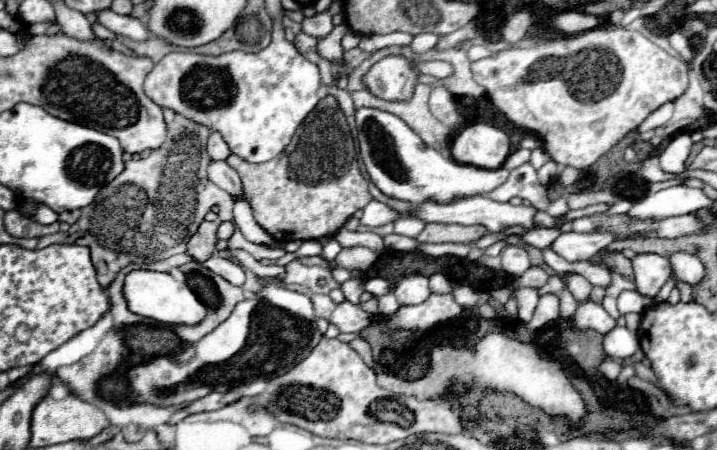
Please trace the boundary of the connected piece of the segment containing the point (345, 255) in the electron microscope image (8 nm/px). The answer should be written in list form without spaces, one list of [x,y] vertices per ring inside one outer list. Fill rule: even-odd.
[[[342,249],[338,253],[336,263],[344,269],[362,269],[368,271],[368,267],[376,261],[376,253],[358,253],[358,249]]]

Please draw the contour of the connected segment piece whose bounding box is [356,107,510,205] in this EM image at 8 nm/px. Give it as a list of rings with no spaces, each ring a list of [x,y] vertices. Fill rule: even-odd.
[[[370,107],[358,109],[356,129],[358,129],[360,155],[374,185],[384,195],[402,199],[414,205],[426,199],[436,199],[446,203],[458,197],[490,193],[494,187],[502,185],[510,175],[506,167],[488,171],[488,169],[472,167],[472,165],[460,165],[454,159],[444,157],[440,151],[426,147],[422,139],[400,117],[388,111],[370,109]]]

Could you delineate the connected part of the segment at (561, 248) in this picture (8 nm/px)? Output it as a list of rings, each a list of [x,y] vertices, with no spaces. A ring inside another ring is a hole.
[[[562,233],[550,249],[556,251],[566,261],[590,261],[598,251],[606,249],[610,243],[620,239],[642,239],[648,237],[648,233],[628,233],[628,235],[616,235],[616,233]]]

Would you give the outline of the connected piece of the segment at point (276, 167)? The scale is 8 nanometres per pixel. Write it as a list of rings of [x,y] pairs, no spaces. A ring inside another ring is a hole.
[[[324,97],[314,107],[278,157],[266,163],[248,163],[238,155],[230,155],[226,161],[242,179],[244,199],[250,201],[256,223],[266,227],[278,241],[306,241],[334,235],[354,211],[372,199],[354,159],[350,129],[334,97]]]

